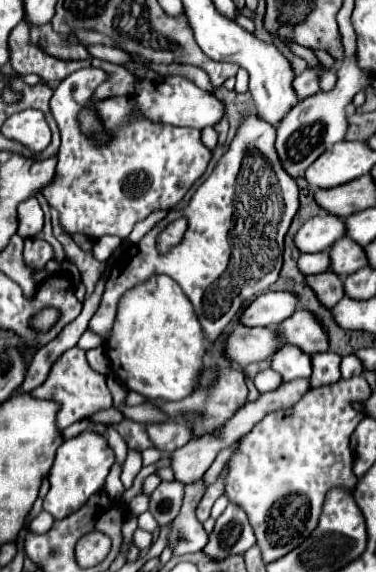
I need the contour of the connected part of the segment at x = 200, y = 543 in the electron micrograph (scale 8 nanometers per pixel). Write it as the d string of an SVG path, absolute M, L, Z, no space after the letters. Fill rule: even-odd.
M203 481L185 485L185 501L183 501L183 509L179 519L173 521L173 531L169 535L169 545L173 545L175 555L183 555L183 553L197 553L201 551L207 541L209 535L203 529L203 525L197 521L195 517L195 507L201 499L201 493L205 491Z

